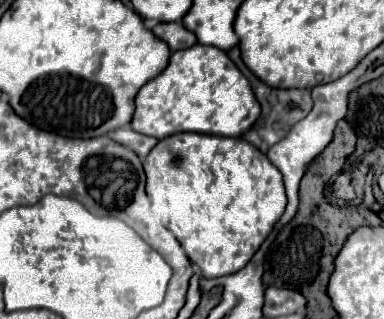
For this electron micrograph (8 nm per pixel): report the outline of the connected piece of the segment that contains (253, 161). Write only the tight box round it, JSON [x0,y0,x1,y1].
[144,134,286,278]

